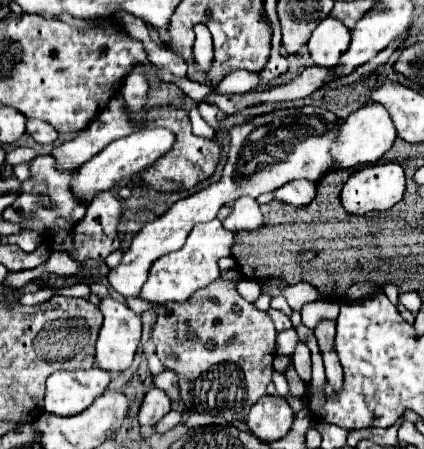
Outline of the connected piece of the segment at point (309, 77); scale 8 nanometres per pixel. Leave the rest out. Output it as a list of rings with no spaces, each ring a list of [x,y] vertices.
[[[307,66],[293,82],[279,86],[279,88],[267,88],[259,90],[259,96],[263,102],[279,102],[279,100],[299,100],[309,96],[311,92],[319,90],[321,84],[331,80],[335,76],[333,68],[323,66]]]

